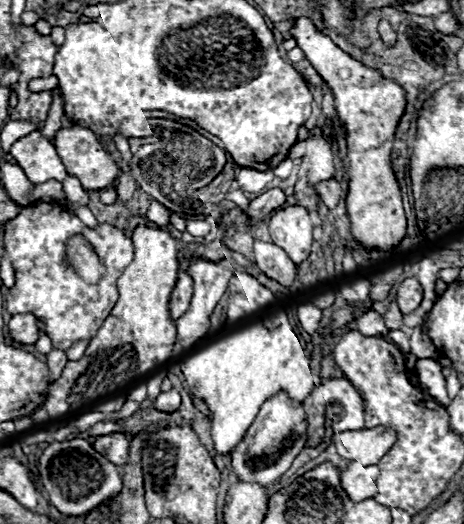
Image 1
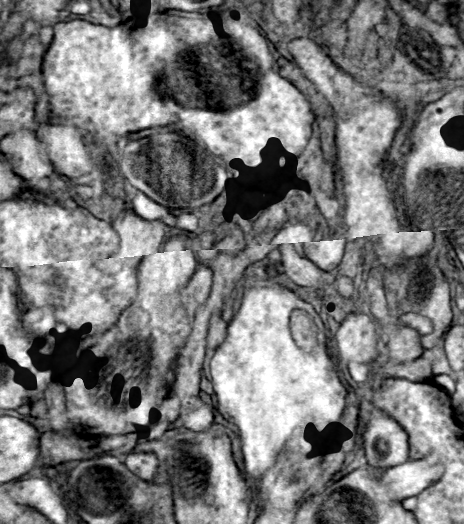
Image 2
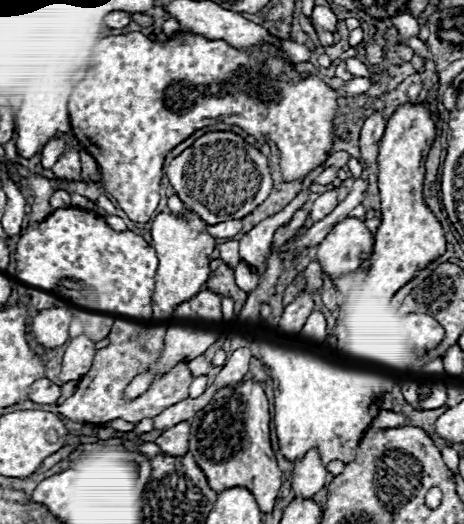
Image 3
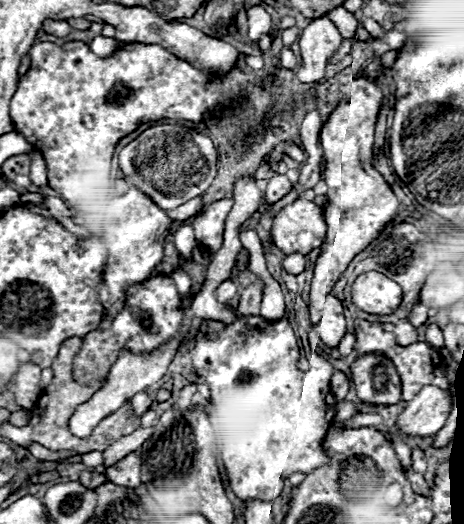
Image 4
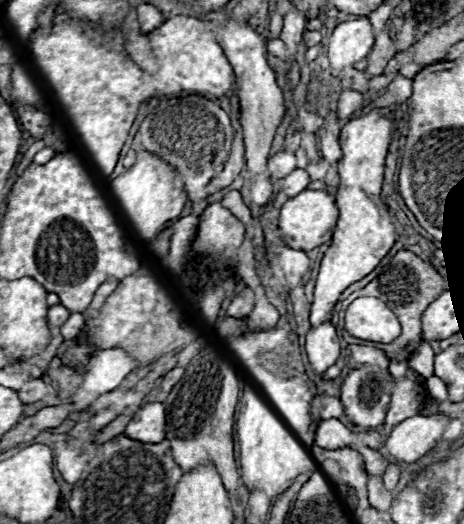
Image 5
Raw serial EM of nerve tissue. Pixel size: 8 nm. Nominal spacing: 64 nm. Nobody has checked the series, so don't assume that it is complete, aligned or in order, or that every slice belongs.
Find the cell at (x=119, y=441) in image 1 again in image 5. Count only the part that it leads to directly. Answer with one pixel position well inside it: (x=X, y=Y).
(x=146, y=425)

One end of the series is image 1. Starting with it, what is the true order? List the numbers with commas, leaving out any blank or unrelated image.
1, 2, 3, 4, 5

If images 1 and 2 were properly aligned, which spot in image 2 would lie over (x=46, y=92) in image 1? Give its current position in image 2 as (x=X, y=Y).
(x=34, y=90)

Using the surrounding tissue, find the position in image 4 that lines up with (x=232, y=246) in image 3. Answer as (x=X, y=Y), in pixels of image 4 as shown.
(x=186, y=228)

